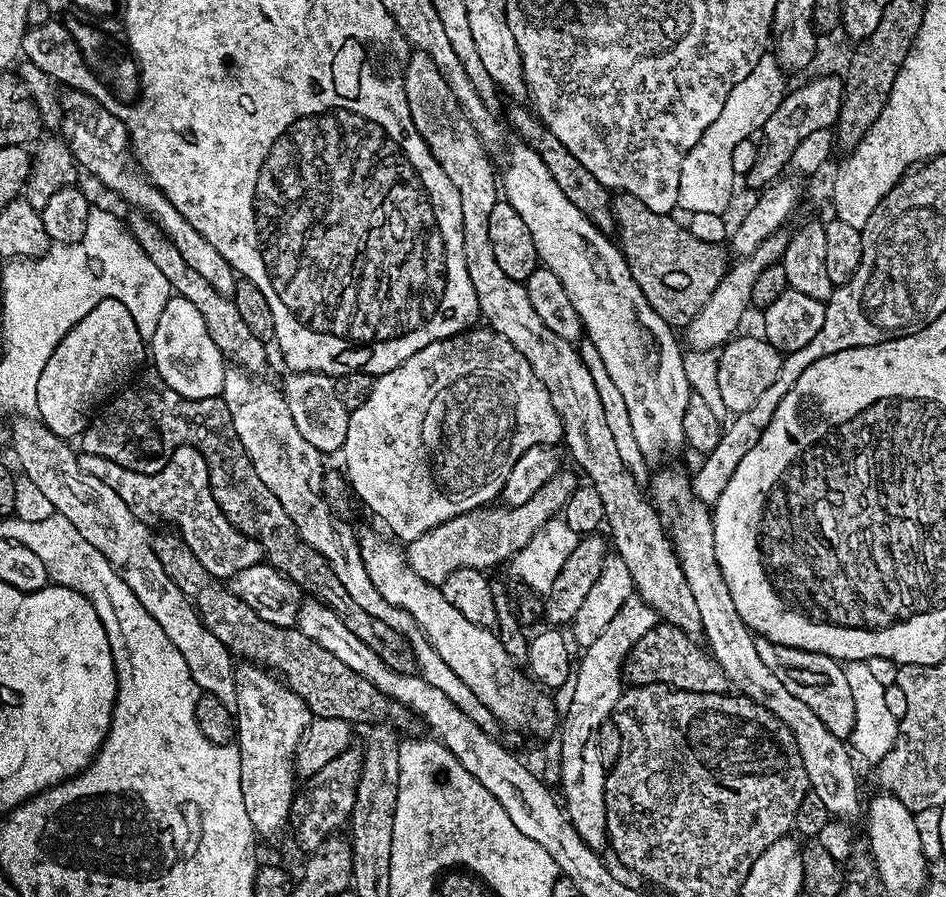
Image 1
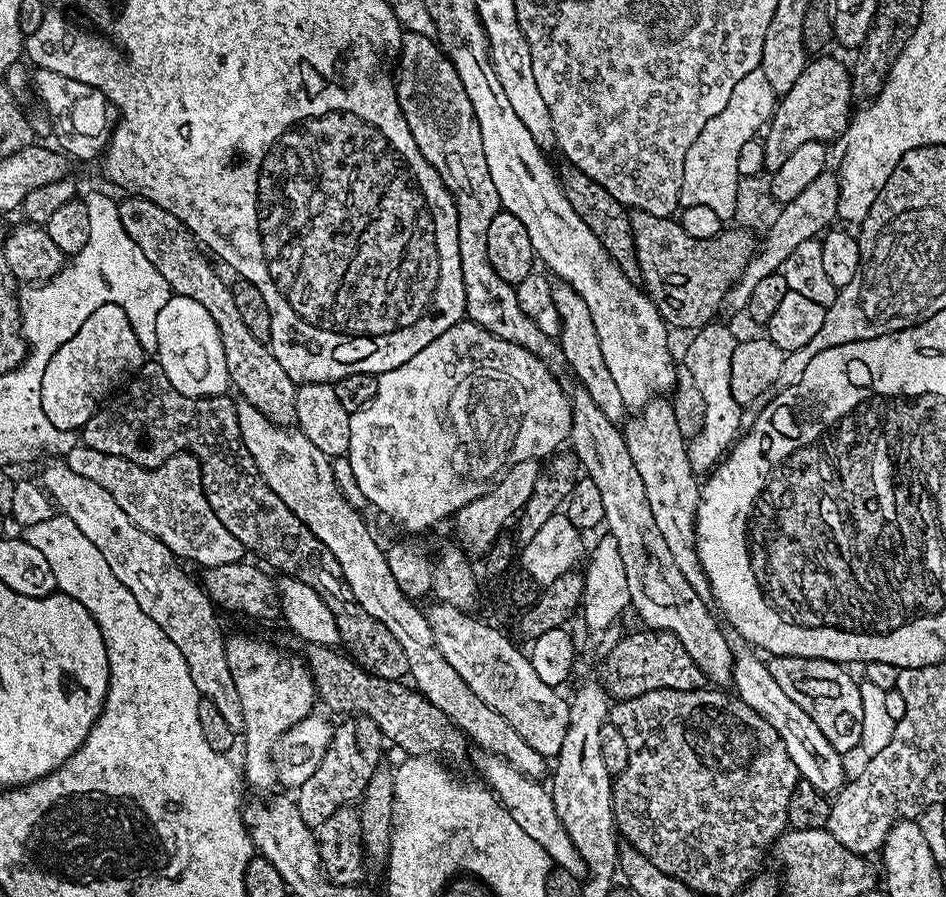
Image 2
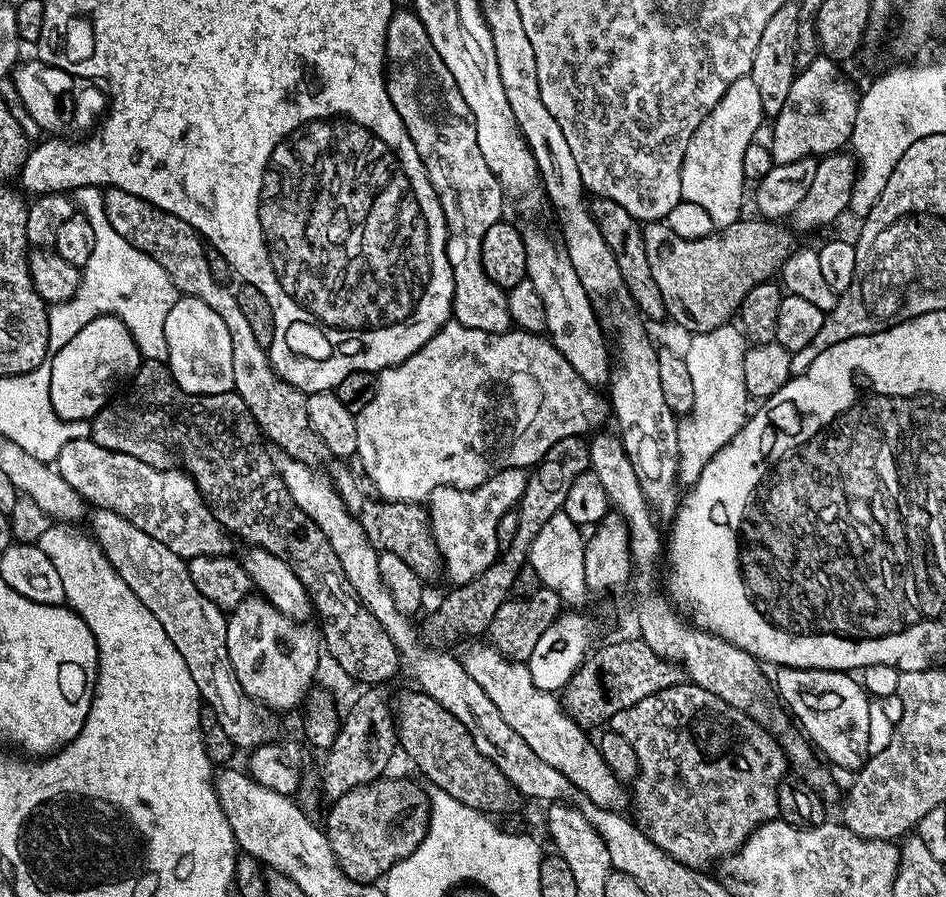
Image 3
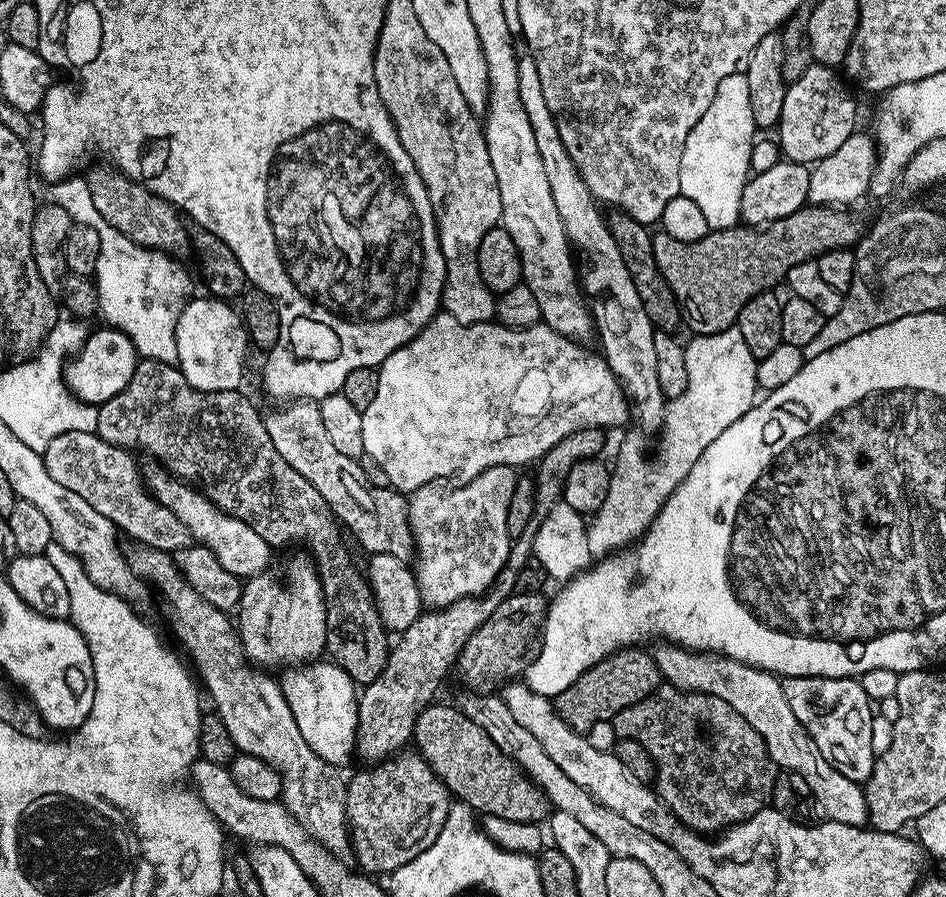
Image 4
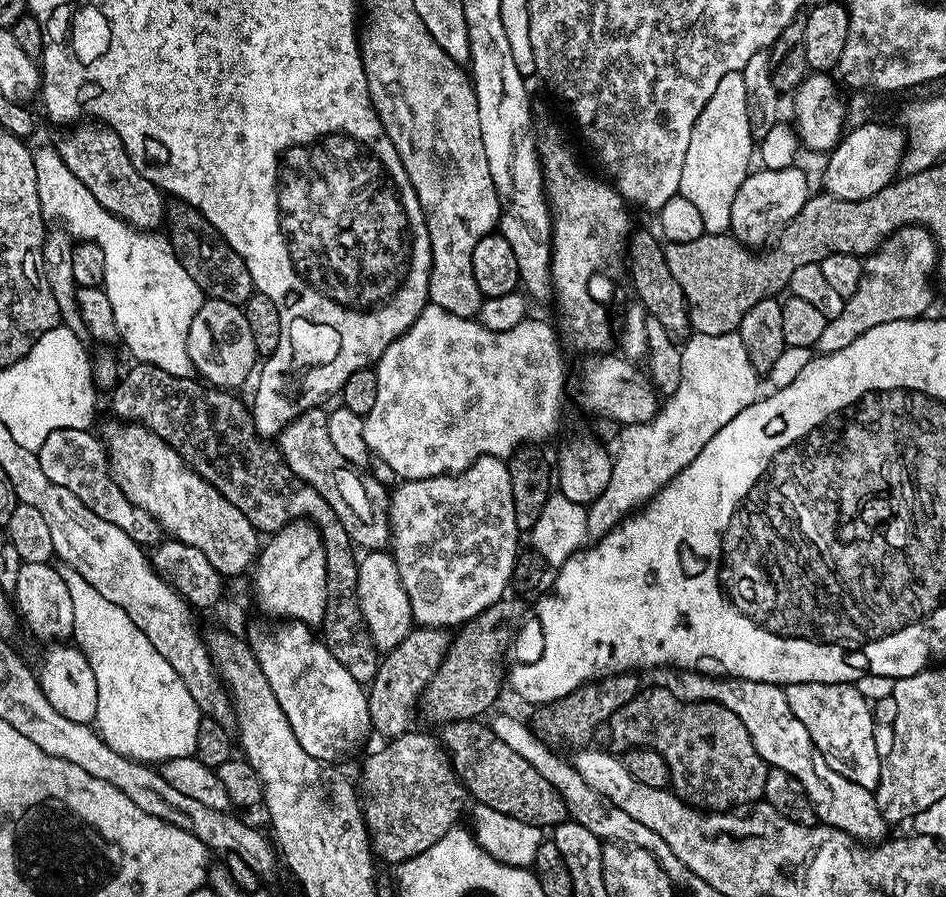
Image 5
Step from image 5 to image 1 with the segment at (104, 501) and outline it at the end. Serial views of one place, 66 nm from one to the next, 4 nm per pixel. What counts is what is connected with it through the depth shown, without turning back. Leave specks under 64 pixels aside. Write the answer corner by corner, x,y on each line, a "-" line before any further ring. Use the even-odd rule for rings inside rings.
181,443
166,460
165,468
152,474
135,473
109,458
83,451
78,455
78,466
82,466
86,474
98,478
98,482
106,482
106,486
110,486
110,490
114,490
114,494
118,494
126,506
130,506
139,520
165,520
173,524
168,526
175,529
190,550
194,550
194,558
198,558
198,562
202,562
210,574
230,578
238,574
238,570
246,570
246,566
254,566
264,560
259,542
237,530
219,509
211,493
206,462
198,449

